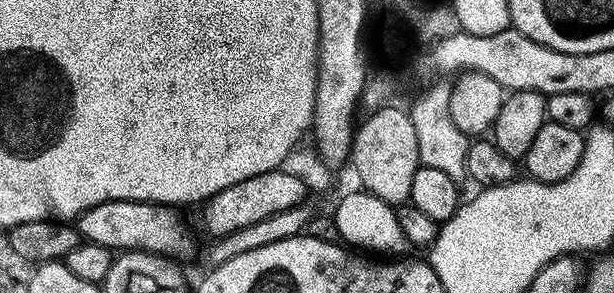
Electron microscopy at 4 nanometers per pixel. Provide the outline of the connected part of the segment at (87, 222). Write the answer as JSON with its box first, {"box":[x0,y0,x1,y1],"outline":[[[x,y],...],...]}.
{"box":[74,201,192,259],"outline":[[[107,201],[80,214],[75,218],[74,226],[83,240],[113,251],[144,250],[180,259],[192,245],[192,237],[180,213],[179,208],[150,201]]]}

